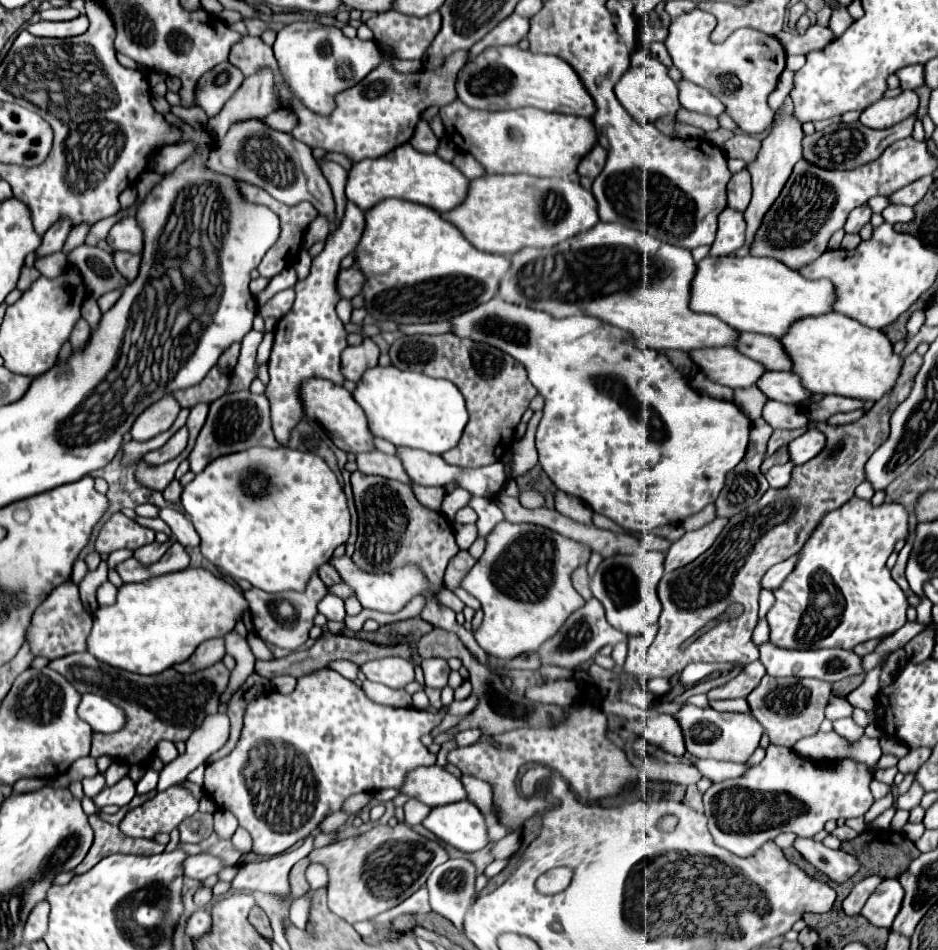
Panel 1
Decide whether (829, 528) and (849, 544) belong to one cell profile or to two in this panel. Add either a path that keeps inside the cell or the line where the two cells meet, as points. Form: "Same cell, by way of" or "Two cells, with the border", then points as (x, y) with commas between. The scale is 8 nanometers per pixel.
Same cell, by way of (843, 531)

